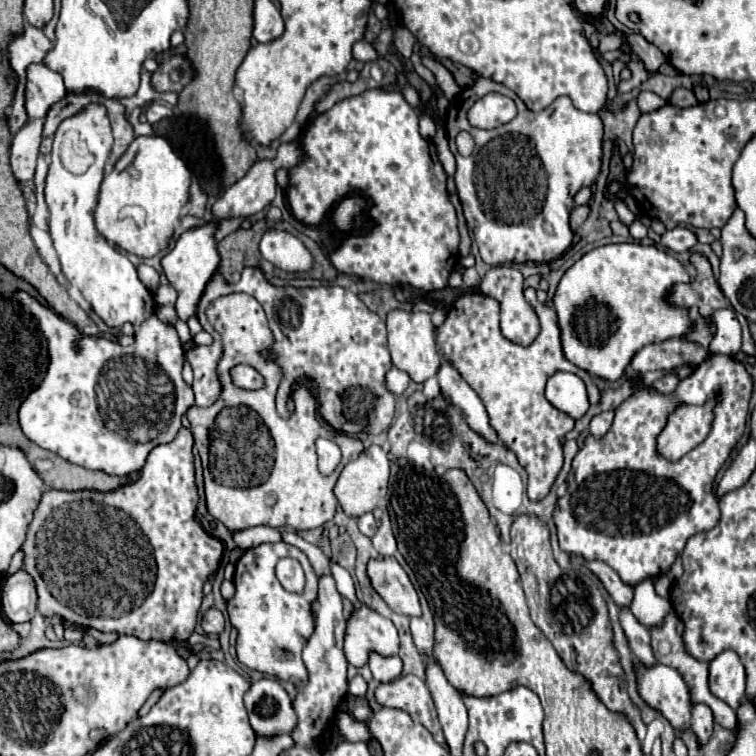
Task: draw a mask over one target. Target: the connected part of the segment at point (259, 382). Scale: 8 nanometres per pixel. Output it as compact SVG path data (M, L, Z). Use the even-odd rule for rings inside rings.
M236 365L234 369L230 369L230 375L232 375L234 385L238 385L238 389L254 391L264 385L262 375L256 369L250 369L250 365Z

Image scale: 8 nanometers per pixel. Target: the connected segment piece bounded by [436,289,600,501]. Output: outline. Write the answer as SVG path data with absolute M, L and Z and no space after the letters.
M526 289L524 297L540 319L540 333L532 345L516 345L502 335L498 301L482 293L464 293L454 301L444 325L436 331L436 341L442 357L458 369L484 403L498 439L518 455L520 465L528 473L528 499L540 501L550 493L562 469L562 439L574 429L574 419L546 401L544 385L548 377L556 371L568 371L582 377L592 405L600 403L600 389L594 385L590 373L566 361L554 309L536 299L536 289Z

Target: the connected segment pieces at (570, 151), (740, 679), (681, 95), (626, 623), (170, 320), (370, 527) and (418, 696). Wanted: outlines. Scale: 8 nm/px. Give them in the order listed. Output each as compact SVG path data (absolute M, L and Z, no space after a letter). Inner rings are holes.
M478 77L474 85L462 89L456 101L450 103L448 115L446 115L446 137L450 143L450 149L456 157L456 189L460 203L464 207L464 217L468 223L468 229L474 231L474 239L480 249L480 257L488 265L504 265L504 263L550 263L556 257L560 257L572 243L572 229L570 229L570 211L574 209L574 195L586 187L592 185L602 171L602 143L603 124L598 115L586 113L576 109L568 97L558 97L550 107L546 107L540 113L528 111L524 101L504 85ZM488 93L502 93L510 97L516 107L518 115L514 121L496 127L492 131L482 131L470 127L466 113L468 109L482 99ZM458 131L468 131L476 143L476 149L470 157L462 157L456 151L454 139Z
M722 651L710 661L710 689L732 709L746 695L746 669L734 651Z
M676 89L676 91L670 95L668 103L676 105L676 107L692 107L692 105L696 105L698 101L696 101L694 91L690 91L690 89Z
M630 609L620 611L620 623L628 637L632 653L640 659L642 665L654 667L656 661L654 661L654 653L652 653L652 645L650 645L650 631L636 621L636 617L630 613Z
M164 305L164 307L160 307L156 315L158 315L160 321L164 321L164 323L168 323L168 325L176 325L176 321L178 321L176 309L174 309L172 305Z
M364 513L358 517L358 529L366 535L366 537L372 537L376 533L376 519L372 513Z
M402 675L390 683L382 683L376 689L376 701L384 707L394 707L410 713L410 717L422 723L434 737L436 743L446 747L442 727L436 719L436 709L426 683L414 675Z

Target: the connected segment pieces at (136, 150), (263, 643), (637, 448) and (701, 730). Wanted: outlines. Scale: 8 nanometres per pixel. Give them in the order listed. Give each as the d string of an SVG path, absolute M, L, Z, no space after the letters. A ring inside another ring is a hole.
M140 135L116 161L114 169L106 173L100 185L98 207L96 207L96 229L102 237L116 243L120 249L134 253L142 259L150 259L168 247L170 239L174 237L174 223L182 217L182 209L186 207L188 199L190 199L190 169L186 167L186 163L176 155L172 145L164 137ZM128 165L132 165L138 171L138 177L128 173Z
M284 541L264 543L254 549L248 549L236 563L234 585L236 595L228 601L228 615L230 623L238 631L236 641L238 661L254 671L270 673L282 681L290 681L296 687L302 687L308 681L306 665L302 661L302 649L310 635L314 633L312 601L316 599L318 591L318 577L306 553ZM282 557L294 557L300 561L306 573L306 591L290 593L278 583L274 567Z
M710 355L686 379L678 383L674 393L658 395L650 393L648 389L642 389L634 393L630 399L626 399L616 409L612 429L602 439L594 439L592 435L588 435L584 447L576 453L572 461L572 471L568 475L568 493L558 499L554 513L560 549L570 555L584 557L586 561L608 563L622 577L622 581L630 585L636 585L650 577L664 575L676 561L676 557L684 551L684 545L692 535L708 531L720 521L718 499L714 495L712 485L716 473L726 463L734 445L744 433L752 389L754 379L742 361L730 355ZM718 391L722 393L722 401L714 407L714 423L710 435L676 463L660 457L656 453L656 435L664 427L668 413L678 403L702 405Z
M698 703L692 709L692 731L698 735L700 743L706 743L712 735L712 725L714 725L714 717L708 705Z

